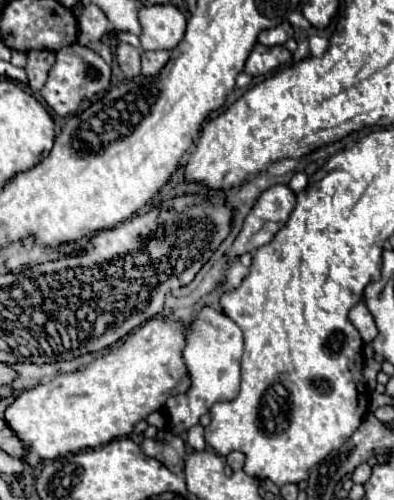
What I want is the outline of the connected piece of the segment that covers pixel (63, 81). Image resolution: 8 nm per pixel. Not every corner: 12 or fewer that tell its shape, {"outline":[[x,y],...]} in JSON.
{"outline":[[74,43],[40,95],[58,115],[110,87],[110,65]]}

